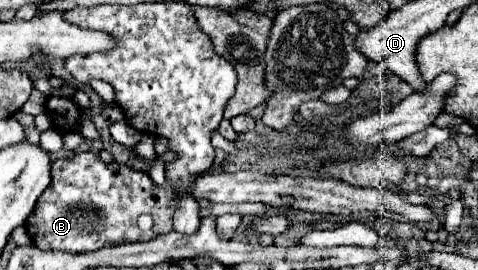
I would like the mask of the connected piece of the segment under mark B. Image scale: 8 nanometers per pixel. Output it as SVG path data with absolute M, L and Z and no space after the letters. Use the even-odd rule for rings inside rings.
M80 152L52 164L52 184L38 198L24 226L34 246L42 250L94 252L104 246L146 242L170 232L168 222L172 222L176 206L178 198L168 184L158 188L144 172L136 172L118 162L104 162L94 152ZM82 202L92 208L86 214L92 222L86 226L82 224Z

